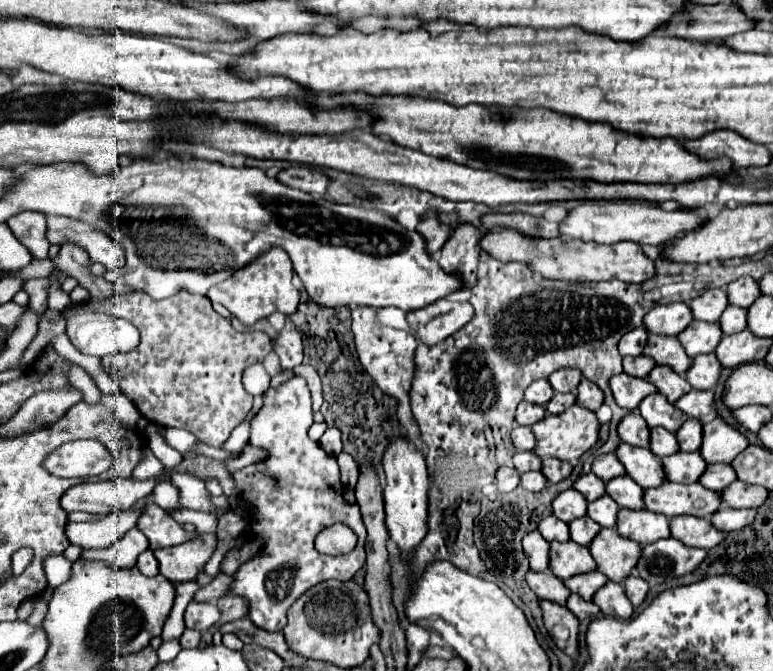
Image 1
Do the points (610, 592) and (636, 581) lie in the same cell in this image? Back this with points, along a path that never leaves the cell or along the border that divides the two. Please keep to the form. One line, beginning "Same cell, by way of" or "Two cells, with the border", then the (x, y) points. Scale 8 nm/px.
Two cells, with the border (623, 584), (623, 587), (626, 589), (626, 594), (630, 599), (630, 602), (635, 607)

